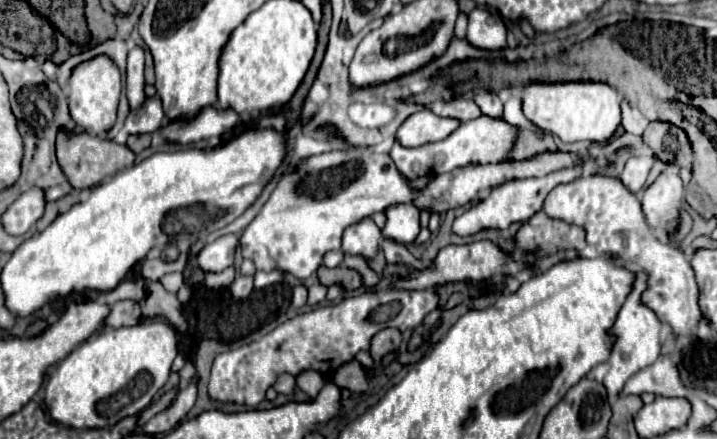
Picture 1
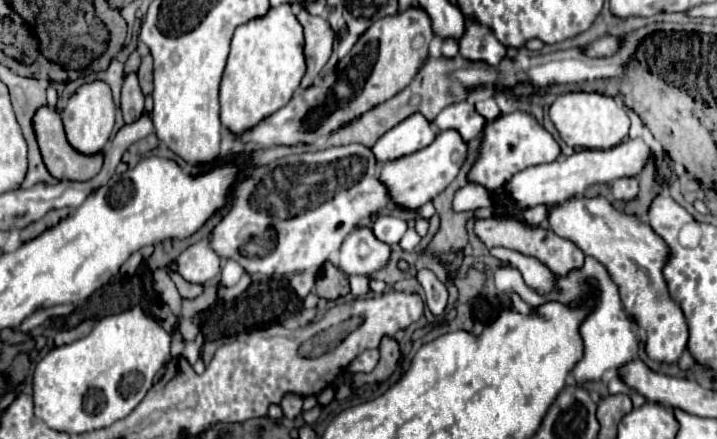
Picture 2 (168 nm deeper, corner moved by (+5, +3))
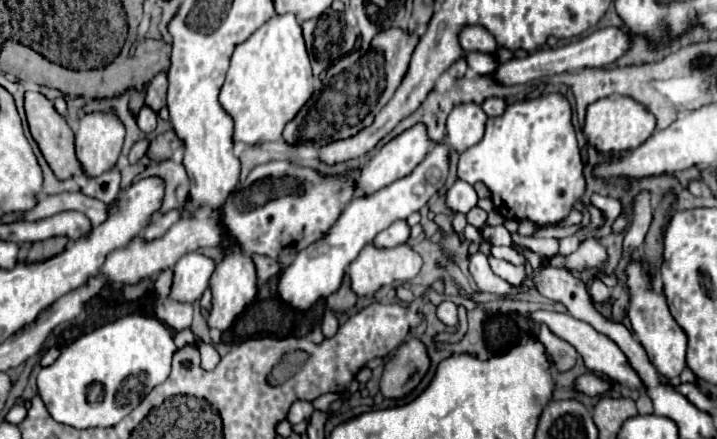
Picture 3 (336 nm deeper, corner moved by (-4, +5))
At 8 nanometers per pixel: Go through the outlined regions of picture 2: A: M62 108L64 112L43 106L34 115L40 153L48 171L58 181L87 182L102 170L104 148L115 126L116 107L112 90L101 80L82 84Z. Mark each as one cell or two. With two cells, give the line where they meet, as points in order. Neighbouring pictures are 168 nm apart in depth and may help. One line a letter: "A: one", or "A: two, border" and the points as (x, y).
A: two, border (60, 112), (60, 119), (66, 139), (75, 149), (83, 153), (103, 151)

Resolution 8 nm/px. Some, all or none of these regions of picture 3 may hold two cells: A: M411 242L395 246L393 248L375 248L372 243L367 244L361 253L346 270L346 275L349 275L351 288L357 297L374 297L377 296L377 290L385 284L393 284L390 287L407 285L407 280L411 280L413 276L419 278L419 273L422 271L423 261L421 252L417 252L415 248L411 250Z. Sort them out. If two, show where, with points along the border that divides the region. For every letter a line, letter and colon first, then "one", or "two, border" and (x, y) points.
A: one

